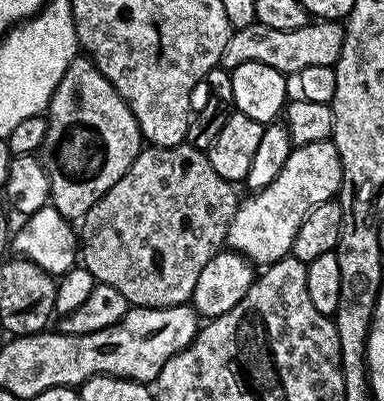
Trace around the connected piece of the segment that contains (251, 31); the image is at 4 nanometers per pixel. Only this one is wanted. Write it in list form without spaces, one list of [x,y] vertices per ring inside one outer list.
[[[314,20],[308,25],[299,27],[295,31],[275,31],[275,27],[263,27],[256,23],[243,27],[242,29],[233,29],[227,39],[227,47],[223,47],[220,68],[232,70],[239,67],[239,63],[267,63],[267,67],[275,67],[275,71],[286,75],[297,75],[305,67],[327,67],[337,64],[339,51],[343,51],[343,35],[345,27],[341,21],[322,21]]]

